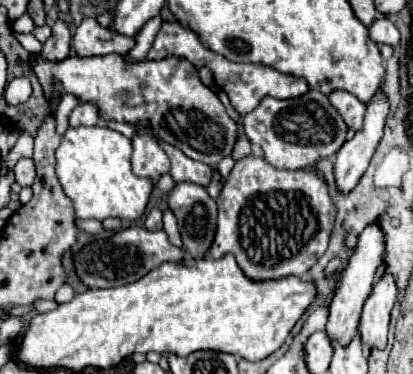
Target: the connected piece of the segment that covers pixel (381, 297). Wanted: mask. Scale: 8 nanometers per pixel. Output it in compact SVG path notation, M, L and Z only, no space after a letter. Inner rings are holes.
M383 274L373 286L361 314L359 322L359 338L365 352L383 350L387 346L387 330L389 330L389 312L393 308L397 296L395 278Z

